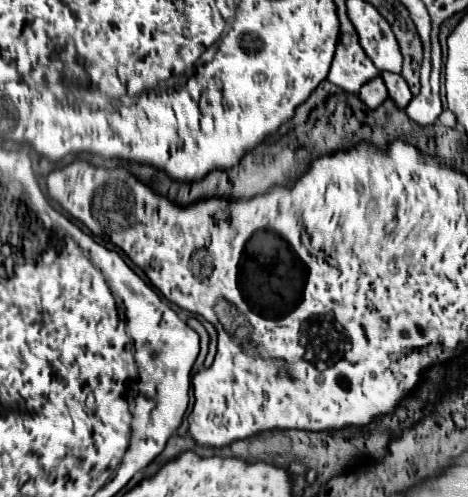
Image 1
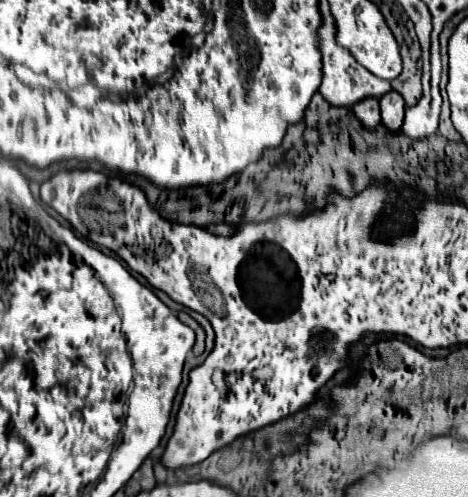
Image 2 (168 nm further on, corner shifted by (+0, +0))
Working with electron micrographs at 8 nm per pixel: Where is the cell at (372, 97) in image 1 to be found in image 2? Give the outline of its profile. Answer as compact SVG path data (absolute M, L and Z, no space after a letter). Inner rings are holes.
M363 99L361 103L353 105L353 113L361 121L361 125L365 125L365 129L375 129L381 121L377 99Z

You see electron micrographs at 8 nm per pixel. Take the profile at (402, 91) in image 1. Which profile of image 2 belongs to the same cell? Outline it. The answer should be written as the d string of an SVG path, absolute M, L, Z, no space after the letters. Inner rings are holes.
M389 91L385 97L379 99L379 107L381 107L381 123L387 129L393 129L393 133L401 129L405 117L405 101L401 99L401 95L397 91Z

